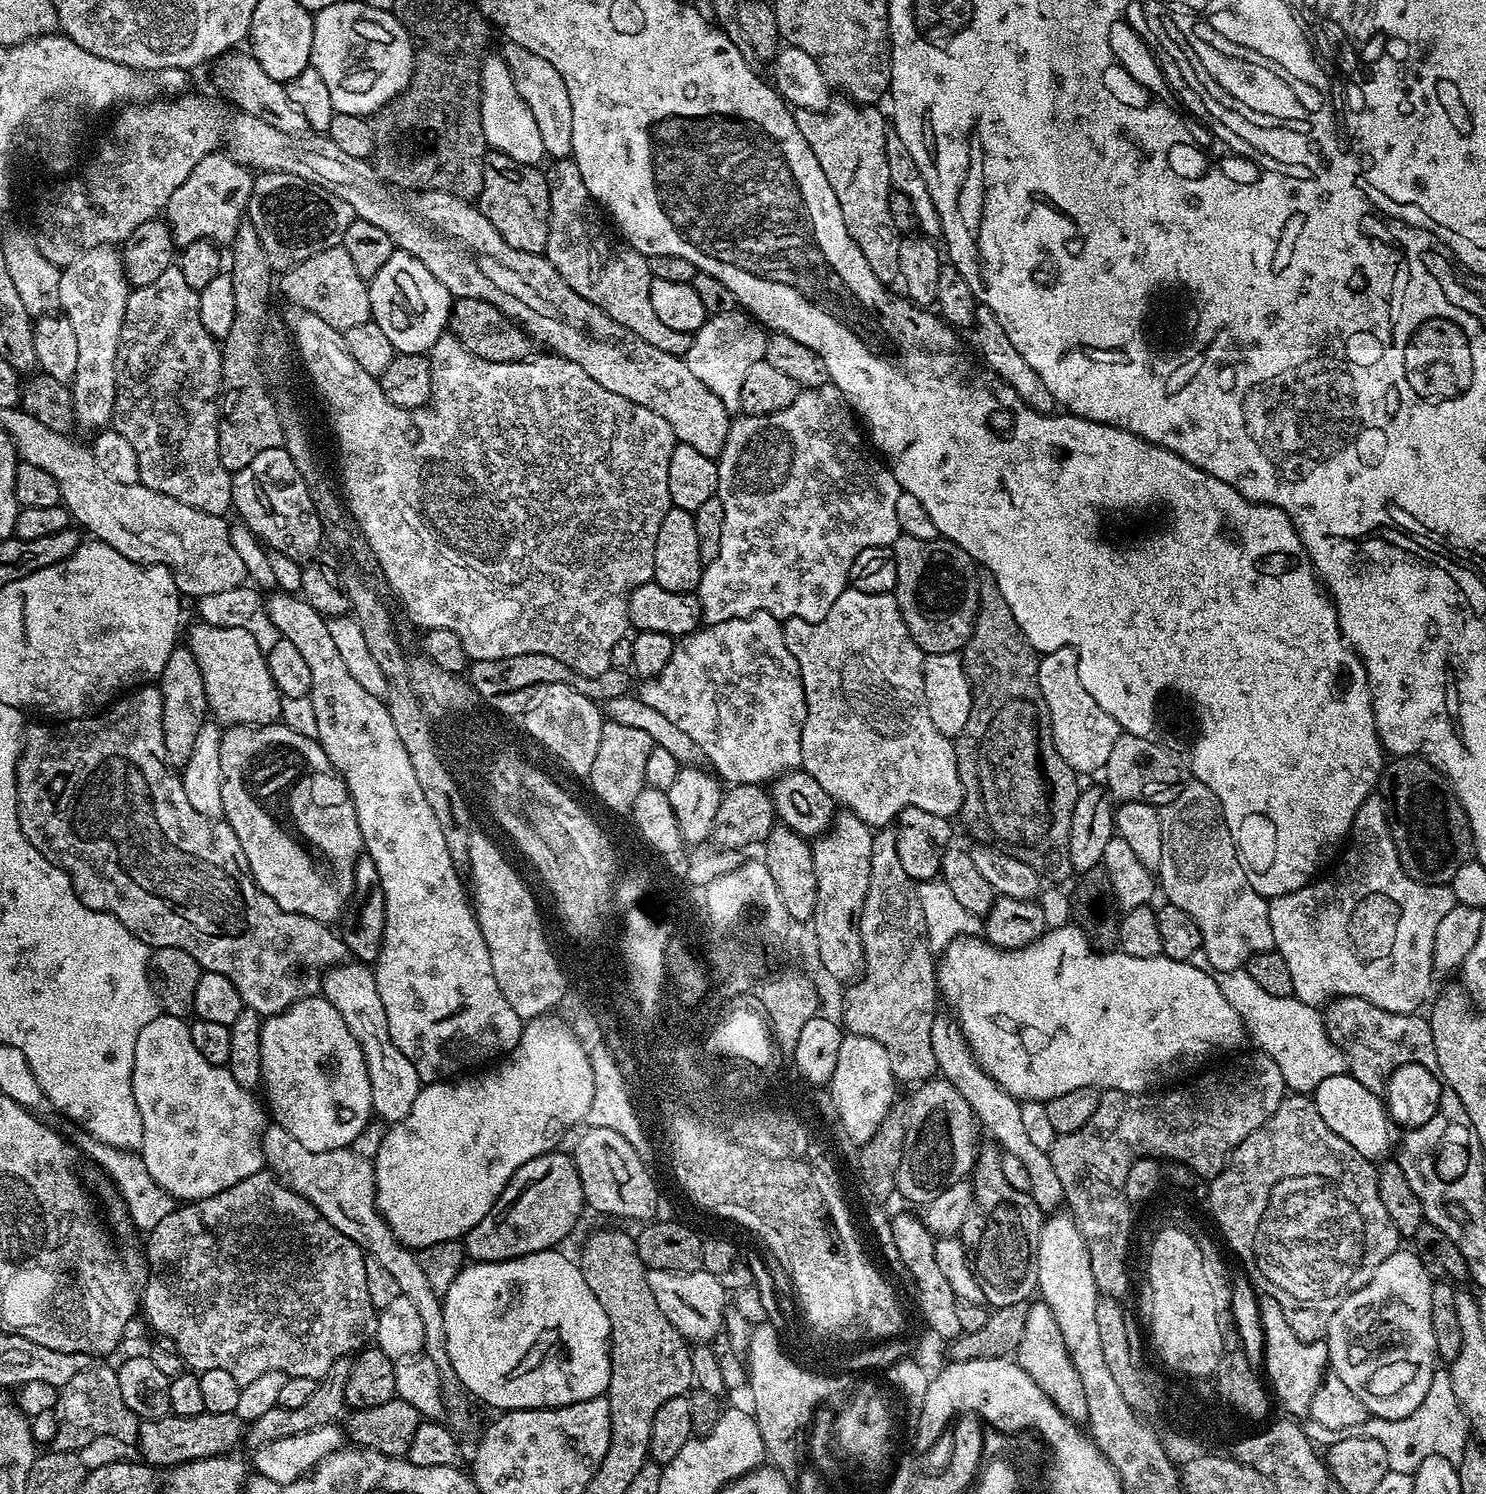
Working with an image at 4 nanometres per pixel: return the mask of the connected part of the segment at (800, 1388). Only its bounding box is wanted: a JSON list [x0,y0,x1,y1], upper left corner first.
[746,1322,828,1472]

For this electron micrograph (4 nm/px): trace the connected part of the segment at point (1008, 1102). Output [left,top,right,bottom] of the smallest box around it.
[931,1014,1064,1212]

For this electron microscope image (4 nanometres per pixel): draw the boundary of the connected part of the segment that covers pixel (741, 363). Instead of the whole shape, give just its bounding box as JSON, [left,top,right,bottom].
[686,310,769,414]

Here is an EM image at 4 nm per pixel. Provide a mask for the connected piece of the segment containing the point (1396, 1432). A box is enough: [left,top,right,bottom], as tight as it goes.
[1360,1368,1470,1474]

